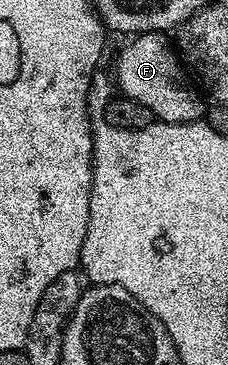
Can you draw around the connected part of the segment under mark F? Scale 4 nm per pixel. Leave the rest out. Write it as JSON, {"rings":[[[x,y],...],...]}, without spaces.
{"rings":[[[138,33],[126,40],[129,42],[117,57],[117,85],[121,88],[118,90],[124,96],[135,99],[135,103],[143,103],[156,120],[176,125],[200,122],[202,94],[197,94],[193,90],[194,82],[185,78],[182,58],[174,42],[167,38],[165,33]]]}

